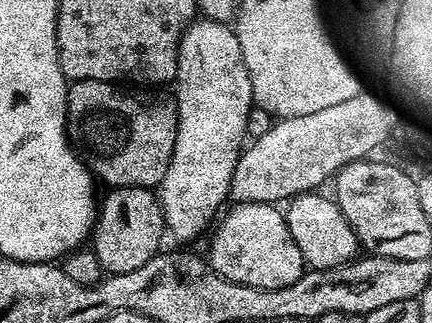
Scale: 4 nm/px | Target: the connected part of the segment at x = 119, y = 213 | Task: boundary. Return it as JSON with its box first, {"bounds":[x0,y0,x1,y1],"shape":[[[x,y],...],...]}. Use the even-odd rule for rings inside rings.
{"bounds":[90,186,166,272],"shape":[[[117,186],[107,193],[98,206],[90,235],[90,249],[104,272],[134,272],[134,268],[142,268],[142,264],[161,253],[160,241],[165,240],[166,229],[160,199],[146,186]]]}

